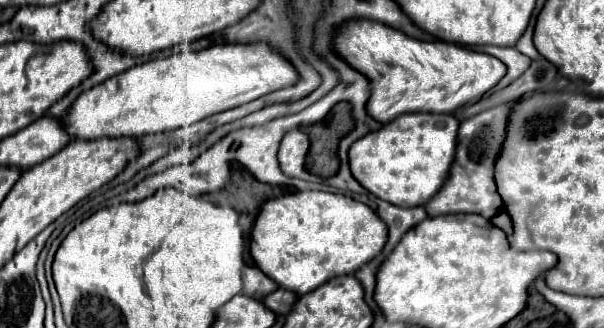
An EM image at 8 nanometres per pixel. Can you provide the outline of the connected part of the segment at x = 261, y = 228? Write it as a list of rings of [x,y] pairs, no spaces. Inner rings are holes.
[[[297,191],[263,203],[251,229],[249,253],[259,265],[259,269],[263,269],[263,273],[267,273],[267,277],[271,277],[279,287],[291,289],[297,295],[305,295],[311,289],[323,285],[323,281],[329,281],[331,277],[355,273],[361,265],[377,257],[385,243],[387,243],[387,225],[383,225],[377,213],[365,203],[339,193]]]

